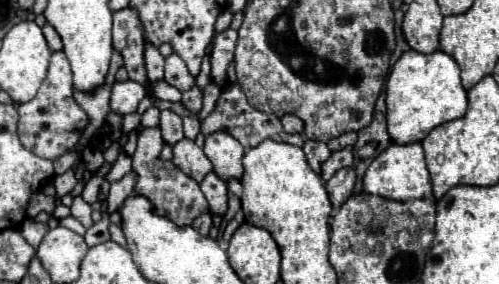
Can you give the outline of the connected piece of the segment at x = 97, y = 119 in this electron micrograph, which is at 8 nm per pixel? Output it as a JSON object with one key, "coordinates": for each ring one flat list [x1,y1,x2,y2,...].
{"coordinates":[[112,52,112,60,110,60,110,70,108,70,108,76,104,80,104,84,100,84,100,88,92,88,88,92,80,92,76,90,74,92,74,100,80,104,80,108,90,116,90,124,88,128,84,130,82,134,82,140,78,142,78,148,86,146,92,138,92,134,104,124,106,120,106,114,110,112,108,108,108,98,110,98,110,88,114,84,114,76,116,76,116,70,122,66,122,56,120,52]]}

